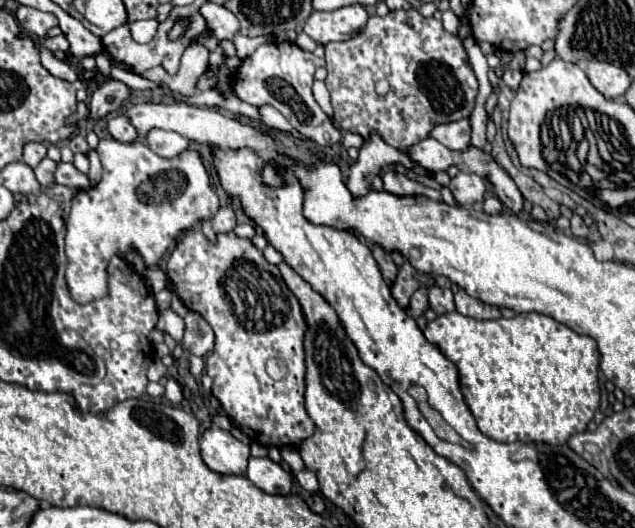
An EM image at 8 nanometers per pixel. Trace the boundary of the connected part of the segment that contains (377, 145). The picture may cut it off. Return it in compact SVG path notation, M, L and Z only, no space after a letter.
M371 134L371 138L365 140L365 146L359 150L359 160L351 166L347 176L347 188L349 192L359 198L371 192L371 182L379 174L383 166L389 164L401 164L407 170L415 168L417 164L411 162L407 154L399 154L399 150L387 146L379 134Z

